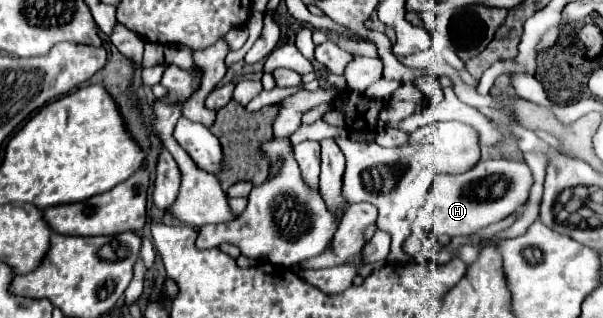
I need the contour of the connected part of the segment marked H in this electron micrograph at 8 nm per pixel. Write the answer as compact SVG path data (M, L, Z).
M488 159L488 161L478 161L470 171L462 175L436 175L430 191L424 191L416 199L410 199L410 209L408 209L408 223L410 223L410 233L414 219L418 219L418 225L424 231L436 237L437 241L447 245L458 235L470 235L476 233L496 221L506 219L512 215L526 199L532 187L532 173L524 161L514 161L514 159Z

